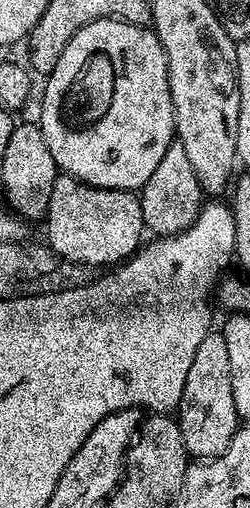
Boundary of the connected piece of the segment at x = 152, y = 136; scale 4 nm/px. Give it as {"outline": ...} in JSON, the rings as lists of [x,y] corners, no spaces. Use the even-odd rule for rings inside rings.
{"outline":[[[115,17],[96,19],[72,39],[68,39],[68,47],[64,47],[64,55],[60,55],[60,63],[45,78],[46,90],[42,93],[42,134],[44,143],[48,143],[48,151],[52,151],[52,159],[59,170],[67,177],[75,177],[85,185],[94,185],[97,189],[124,189],[141,191],[144,183],[156,171],[164,151],[168,151],[170,142],[175,140],[174,104],[168,87],[168,59],[164,55],[164,47],[154,34],[153,28],[145,25],[133,25],[127,21],[117,21]],[[94,49],[102,49],[102,53],[110,53],[114,57],[114,65],[118,65],[118,89],[130,89],[130,125],[128,125],[128,147],[122,147],[120,155],[100,155],[100,163],[72,163],[80,155],[74,155],[76,149],[90,147],[94,137],[64,137],[65,126],[58,119],[58,102],[62,90],[68,83],[69,72],[74,71],[74,61],[78,57],[86,57],[86,53],[94,53]]]}

